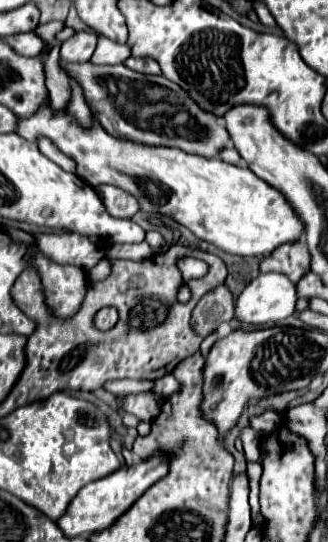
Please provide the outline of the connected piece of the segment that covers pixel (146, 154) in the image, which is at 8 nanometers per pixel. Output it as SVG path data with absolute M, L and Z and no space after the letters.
M50 104L44 106L40 114L20 120L18 134L32 142L36 142L38 136L50 138L66 156L76 160L78 164L76 174L84 178L84 182L88 182L92 188L100 184L120 186L122 190L126 190L140 202L140 210L144 210L146 214L170 216L178 224L192 230L200 240L206 240L228 254L266 258L278 246L300 242L304 236L304 224L296 216L292 206L288 206L290 202L284 198L282 192L278 192L274 186L260 180L248 168L226 164L220 158L200 158L196 154L192 156L192 154L184 154L182 150L172 150L172 148L152 148L152 146L136 146L134 142L116 142L116 138L100 130L96 118L94 118L94 126L90 130L84 130L66 110L54 114L50 110Z

